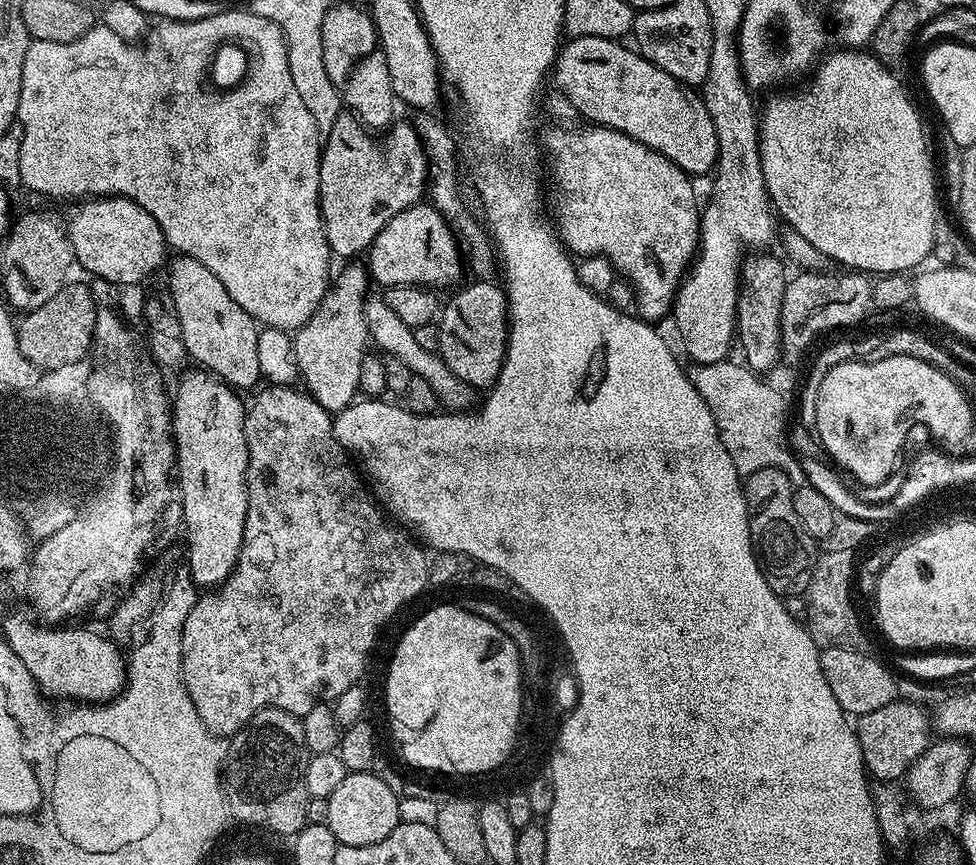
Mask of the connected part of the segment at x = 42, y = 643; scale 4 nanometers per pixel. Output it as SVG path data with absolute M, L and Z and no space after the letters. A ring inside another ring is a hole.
M12 612L4 620L2 634L45 697L57 696L64 700L60 702L102 704L120 695L126 683L126 656L107 635L99 636L88 628L37 623L24 612Z

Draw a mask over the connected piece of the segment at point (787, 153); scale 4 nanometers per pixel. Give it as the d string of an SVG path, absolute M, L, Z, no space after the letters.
M832 50L827 53L819 61L818 67L811 73L809 82L805 88L800 88L797 92L784 92L779 94L772 94L768 100L768 105L762 108L762 111L758 116L758 123L760 125L760 157L762 158L762 174L764 175L764 181L766 182L766 190L768 191L768 198L772 201L772 207L778 213L779 219L788 223L787 227L793 232L802 234L802 238L806 238L806 242L810 242L810 246L818 246L818 250L822 250L822 254L827 256L829 261L835 262L836 260L845 269L855 270L861 274L887 274L889 272L899 272L901 274L907 273L907 268L912 268L915 264L920 264L924 259L929 259L932 256L932 243L934 242L934 222L938 215L938 209L936 209L936 168L932 165L932 152L928 149L928 140L924 137L924 124L920 121L920 116L916 113L916 108L912 105L910 97L904 93L904 88L900 85L900 80L893 69L887 68L886 65L881 62L877 56L872 55L871 51L864 50Z

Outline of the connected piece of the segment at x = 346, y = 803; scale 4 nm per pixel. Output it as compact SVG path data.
M349 772L342 783L328 796L327 826L334 834L337 845L370 846L382 842L390 830L402 823L400 797L375 772Z

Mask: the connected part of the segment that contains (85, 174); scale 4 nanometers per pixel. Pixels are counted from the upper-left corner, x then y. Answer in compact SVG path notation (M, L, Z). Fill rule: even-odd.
M244 10L244 12L216 12L213 16L204 14L201 15L199 20L194 21L172 21L165 19L163 22L157 24L157 28L155 25L151 29L150 39L143 46L136 42L129 42L118 38L118 34L114 34L114 30L103 26L94 26L86 34L82 34L82 38L78 38L74 42L32 40L29 43L28 49L26 50L26 62L22 62L22 90L20 91L18 114L16 115L18 123L22 126L22 150L18 154L19 183L28 187L30 191L37 192L40 196L53 196L56 200L72 200L71 202L76 202L81 198L125 196L128 200L138 202L138 206L142 206L142 210L146 210L146 214L150 214L150 218L154 218L154 222L158 222L158 226L164 235L164 241L167 242L169 249L173 253L181 256L189 256L198 262L202 262L202 266L206 266L206 270L211 270L214 273L214 278L218 278L218 282L222 282L222 286L226 286L226 291L230 293L230 298L234 298L234 302L238 302L238 306L242 306L242 310L246 310L246 314L250 314L253 320L269 328L283 330L300 328L310 318L310 314L314 314L314 310L322 302L324 295L328 293L330 283L328 260L330 261L330 253L328 251L328 243L326 242L326 234L324 233L324 223L320 217L320 153L322 151L322 133L320 127L316 125L314 114L310 114L310 110L306 110L306 102L302 102L301 96L298 95L298 90L294 87L294 78L290 78L290 68L285 64L284 45L286 42L284 31L270 18L259 16L250 10ZM231 43L239 44L248 53L248 73L246 73L244 80L236 88L225 88L223 90L217 90L212 86L204 88L204 82L206 84L206 77L209 75L209 65L217 48L221 44Z

